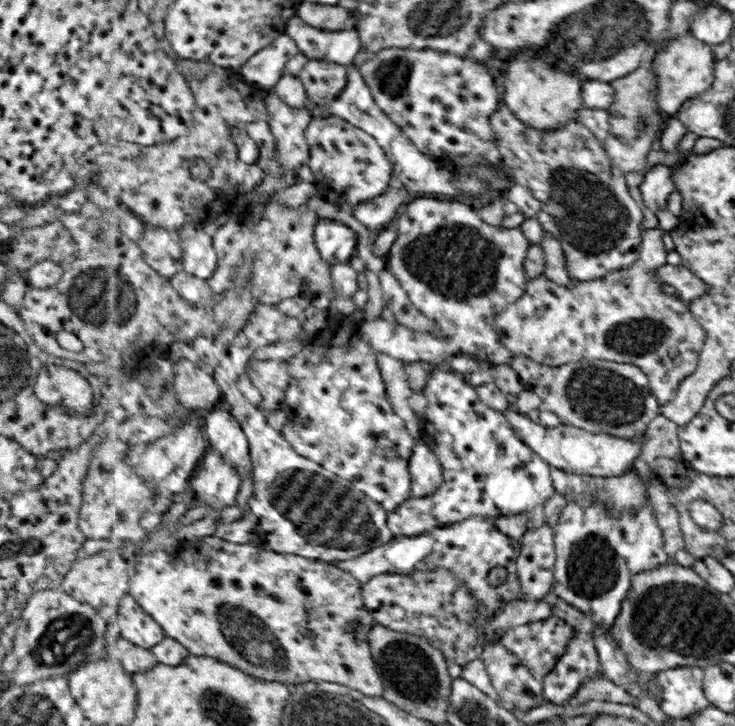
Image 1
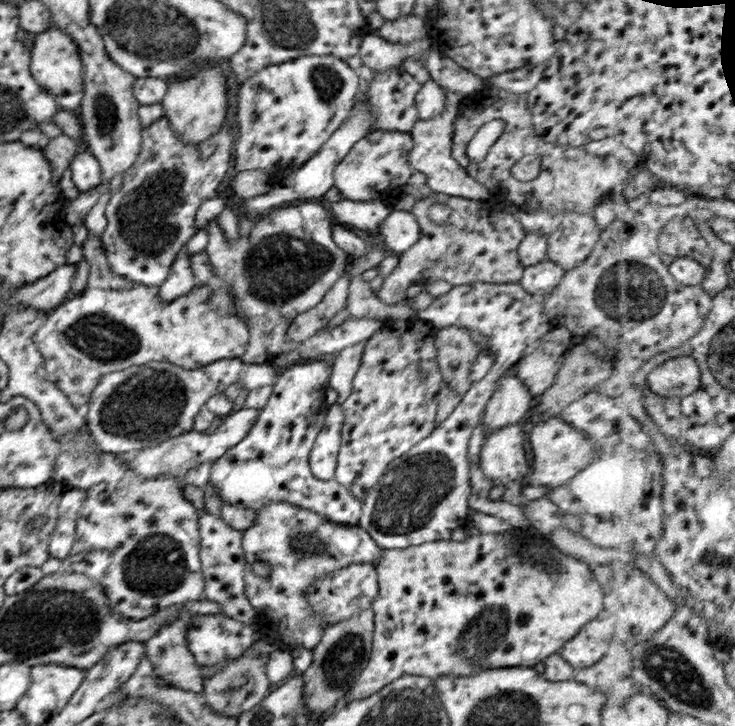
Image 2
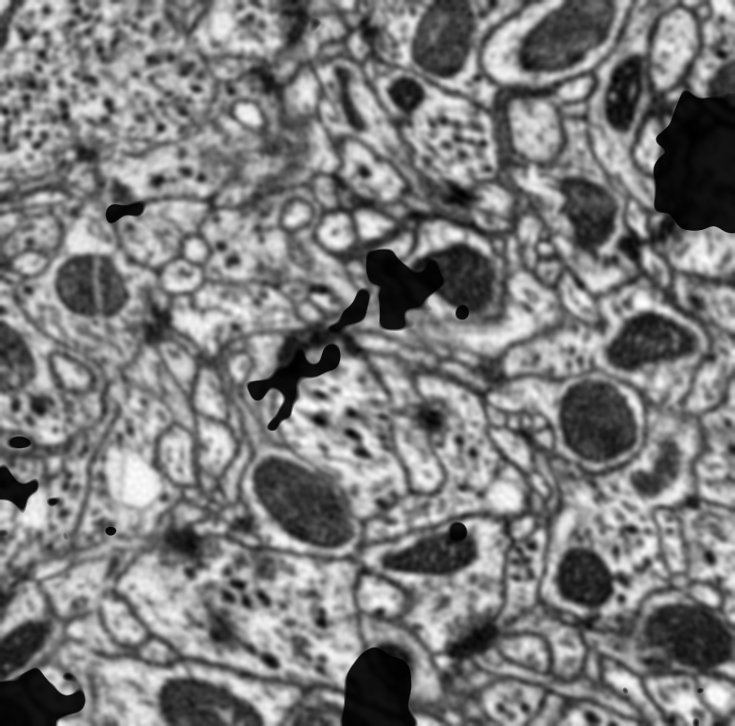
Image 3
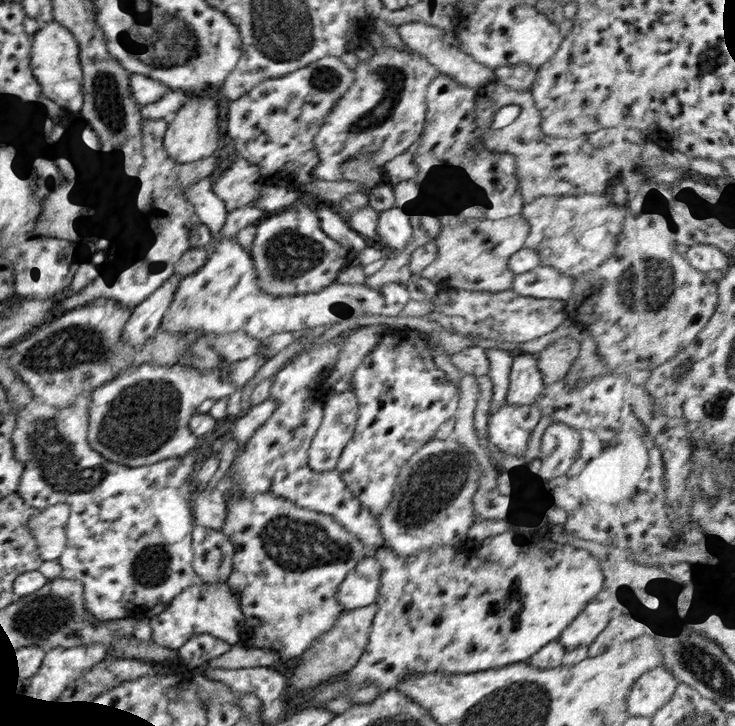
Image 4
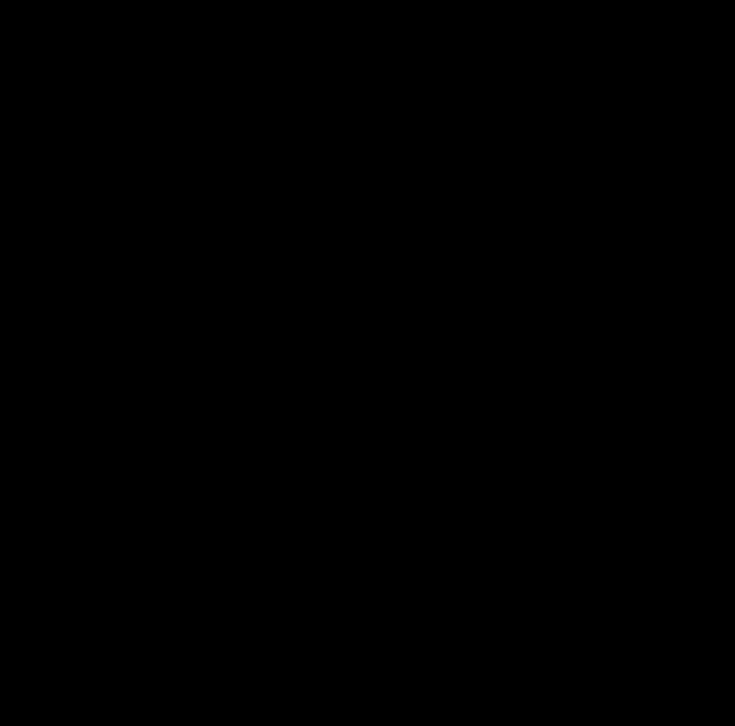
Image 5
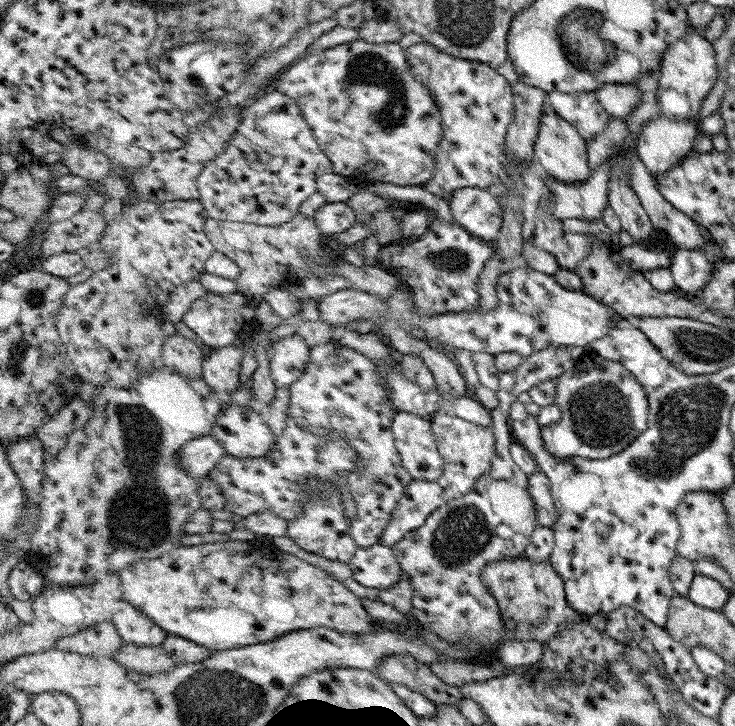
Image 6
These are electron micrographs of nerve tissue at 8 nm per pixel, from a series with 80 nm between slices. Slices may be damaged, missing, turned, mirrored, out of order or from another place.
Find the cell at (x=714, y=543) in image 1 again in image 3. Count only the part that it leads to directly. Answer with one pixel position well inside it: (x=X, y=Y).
(x=718, y=551)

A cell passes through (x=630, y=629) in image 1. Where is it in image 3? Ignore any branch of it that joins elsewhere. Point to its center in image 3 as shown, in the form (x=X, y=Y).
(x=675, y=634)

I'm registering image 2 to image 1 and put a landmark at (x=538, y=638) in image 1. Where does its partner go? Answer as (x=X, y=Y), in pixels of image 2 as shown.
(x=215, y=634)

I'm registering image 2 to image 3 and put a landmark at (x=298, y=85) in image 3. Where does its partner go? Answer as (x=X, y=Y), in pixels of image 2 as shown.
(x=443, y=100)

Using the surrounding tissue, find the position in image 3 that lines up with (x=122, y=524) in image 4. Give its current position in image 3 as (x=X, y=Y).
(x=610, y=533)

